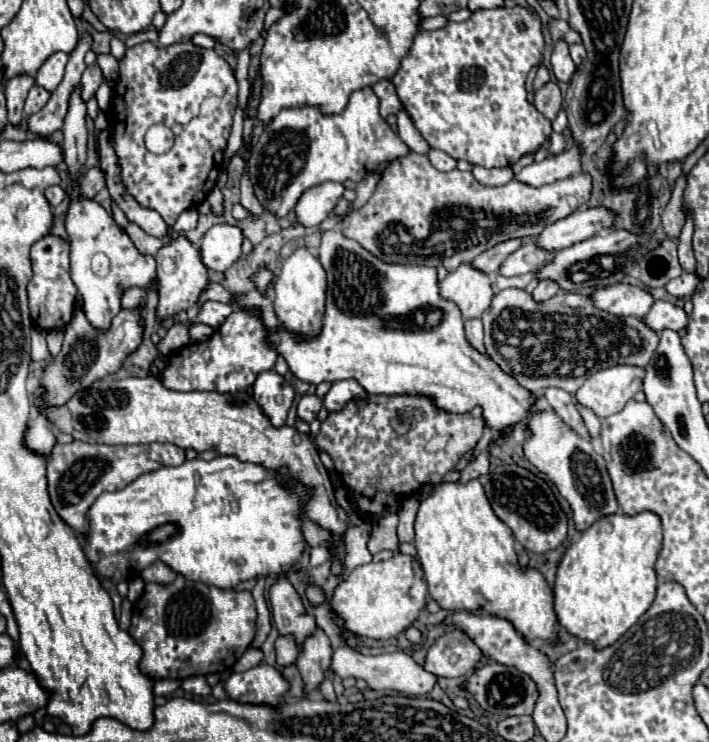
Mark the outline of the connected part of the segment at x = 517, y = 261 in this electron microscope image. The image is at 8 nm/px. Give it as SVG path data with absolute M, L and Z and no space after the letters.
M529 239L515 253L511 253L511 257L507 257L507 261L503 261L503 265L499 267L499 275L513 277L513 275L531 273L545 263L545 257L547 257L547 251L539 249L535 245L535 239Z

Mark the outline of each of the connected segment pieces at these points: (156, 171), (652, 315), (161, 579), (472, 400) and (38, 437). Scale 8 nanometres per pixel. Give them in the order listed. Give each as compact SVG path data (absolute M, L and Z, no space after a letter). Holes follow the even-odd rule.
M191 41L175 43L167 49L159 49L153 43L141 43L127 49L125 57L119 61L119 79L113 87L109 127L117 165L121 167L121 181L127 193L135 197L139 205L145 209L155 209L169 227L175 225L177 217L185 209L197 207L213 191L223 165L223 151L231 133L231 119L237 109L237 91L237 81L227 61L213 49L197 47ZM155 123L167 125L175 135L173 147L163 155L149 153L143 143L145 131Z
M655 301L655 305L651 305L651 309L643 317L643 321L647 327L651 327L657 333L661 333L663 329L681 331L687 325L687 315L681 307L669 303L669 301Z
M157 561L157 563L153 563L151 567L143 569L141 577L143 577L143 581L145 581L145 583L169 585L169 583L175 579L175 573L173 573L173 571L171 571L167 565L163 565L161 561Z
M339 229L323 233L319 261L329 275L327 313L319 335L299 337L283 325L277 331L271 331L265 325L267 345L271 345L277 355L287 361L289 371L297 379L313 385L319 385L323 381L333 383L339 379L355 379L367 393L375 395L419 393L431 397L439 409L451 413L465 413L475 405L481 405L485 425L489 425L493 431L525 423L529 407L533 405L533 395L517 385L513 377L505 375L499 365L493 363L487 355L481 355L469 345L463 333L463 315L455 303L445 301L439 295L437 271L433 267L383 263L359 243L347 239Z
M33 415L25 435L25 445L41 455L49 455L55 445L55 435L43 415Z

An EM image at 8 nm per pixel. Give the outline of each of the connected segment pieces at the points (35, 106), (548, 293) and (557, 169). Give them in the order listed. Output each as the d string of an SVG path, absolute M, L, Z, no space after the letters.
M33 85L29 95L27 95L27 101L25 101L25 115L33 115L37 113L39 109L43 109L43 105L47 105L51 93L39 85Z
M541 281L541 283L535 287L533 297L535 297L535 301L547 301L547 299L551 299L557 291L559 291L559 287L557 287L555 281Z
M573 147L565 153L551 155L539 163L531 163L529 167L521 169L515 175L515 179L525 185L539 187L539 185L555 183L559 179L567 179L579 171L581 171L581 153L577 151L577 147Z

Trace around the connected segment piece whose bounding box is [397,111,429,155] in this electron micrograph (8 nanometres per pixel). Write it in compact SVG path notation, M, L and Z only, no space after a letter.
M399 111L399 113L397 113L397 125L399 125L399 135L401 135L401 139L409 145L409 149L415 151L415 153L427 155L429 145L427 145L427 141L423 139L423 135L415 129L411 117L409 117L405 111Z

